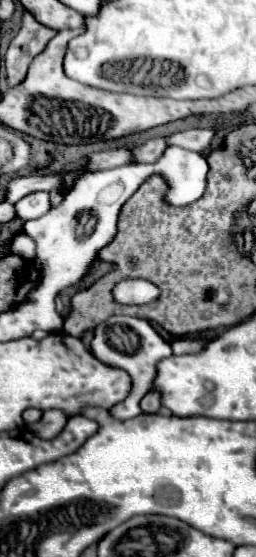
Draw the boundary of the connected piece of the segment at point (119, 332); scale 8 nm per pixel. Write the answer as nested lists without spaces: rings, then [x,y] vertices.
[[[110,316],[106,322],[102,322],[102,324],[98,324],[94,328],[94,338],[90,342],[90,350],[104,364],[124,368],[132,376],[132,392],[124,402],[116,404],[110,410],[112,416],[118,418],[118,420],[128,420],[128,418],[134,418],[134,416],[142,414],[138,404],[140,404],[142,396],[150,390],[150,382],[152,382],[154,374],[156,374],[158,360],[172,354],[170,344],[150,326],[148,320],[130,318],[130,316]]]

